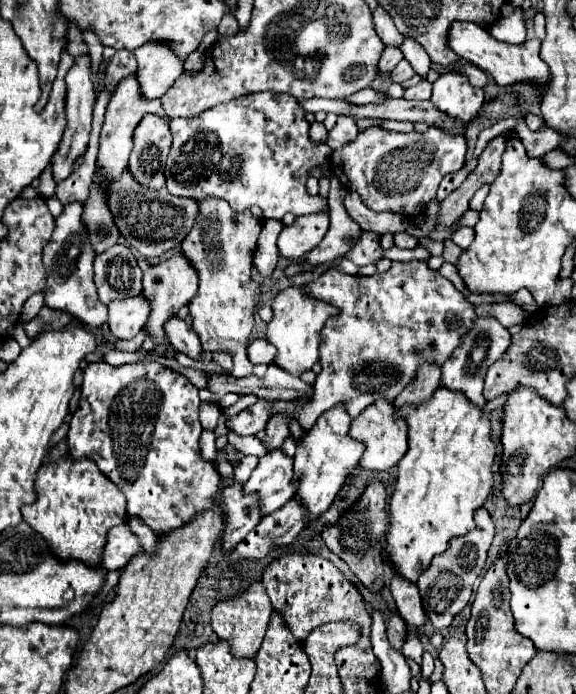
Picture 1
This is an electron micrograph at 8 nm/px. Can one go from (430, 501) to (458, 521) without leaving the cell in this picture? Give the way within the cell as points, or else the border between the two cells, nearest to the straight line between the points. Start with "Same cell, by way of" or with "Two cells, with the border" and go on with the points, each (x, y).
Same cell, by way of (442, 507)

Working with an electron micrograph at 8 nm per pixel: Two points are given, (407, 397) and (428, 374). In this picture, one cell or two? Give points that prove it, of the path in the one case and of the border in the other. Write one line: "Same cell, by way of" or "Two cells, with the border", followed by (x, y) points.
Same cell, by way of (425, 393)

